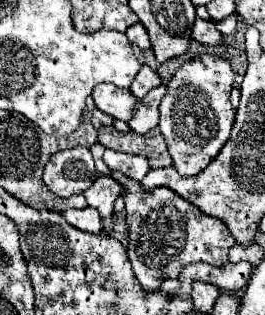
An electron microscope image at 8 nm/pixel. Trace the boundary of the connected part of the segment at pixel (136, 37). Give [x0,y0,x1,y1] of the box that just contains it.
[125,23,151,49]

